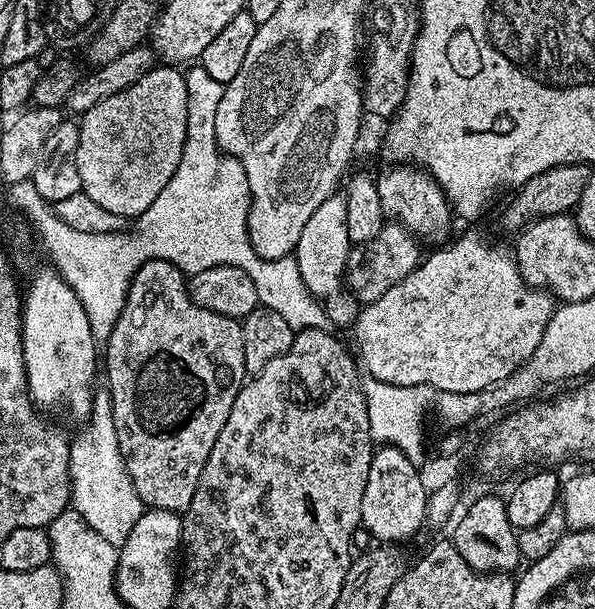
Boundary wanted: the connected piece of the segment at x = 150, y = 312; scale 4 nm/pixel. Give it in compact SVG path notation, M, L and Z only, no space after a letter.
M147 261L135 272L131 286L127 292L127 302L105 342L107 348L107 385L106 392L111 395L113 407L113 427L117 427L117 443L123 456L125 467L129 471L129 479L147 509L160 509L182 514L193 499L193 491L197 491L197 479L201 479L201 471L205 467L205 459L209 459L209 451L213 451L213 443L217 443L217 435L221 435L221 427L225 427L225 419L229 419L229 411L233 411L233 399L241 391L248 376L245 367L245 339L243 326L229 315L217 315L217 311L209 311L201 307L191 298L188 278L173 263L168 261Z

